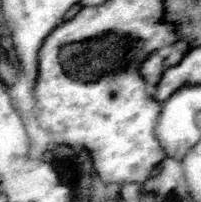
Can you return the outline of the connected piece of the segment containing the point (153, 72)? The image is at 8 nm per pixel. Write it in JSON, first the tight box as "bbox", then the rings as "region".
{"bbox":[141,54,163,88],"region":[[[151,54],[143,64],[141,64],[141,76],[145,78],[145,82],[153,88],[163,72],[163,58],[159,54]]]}

